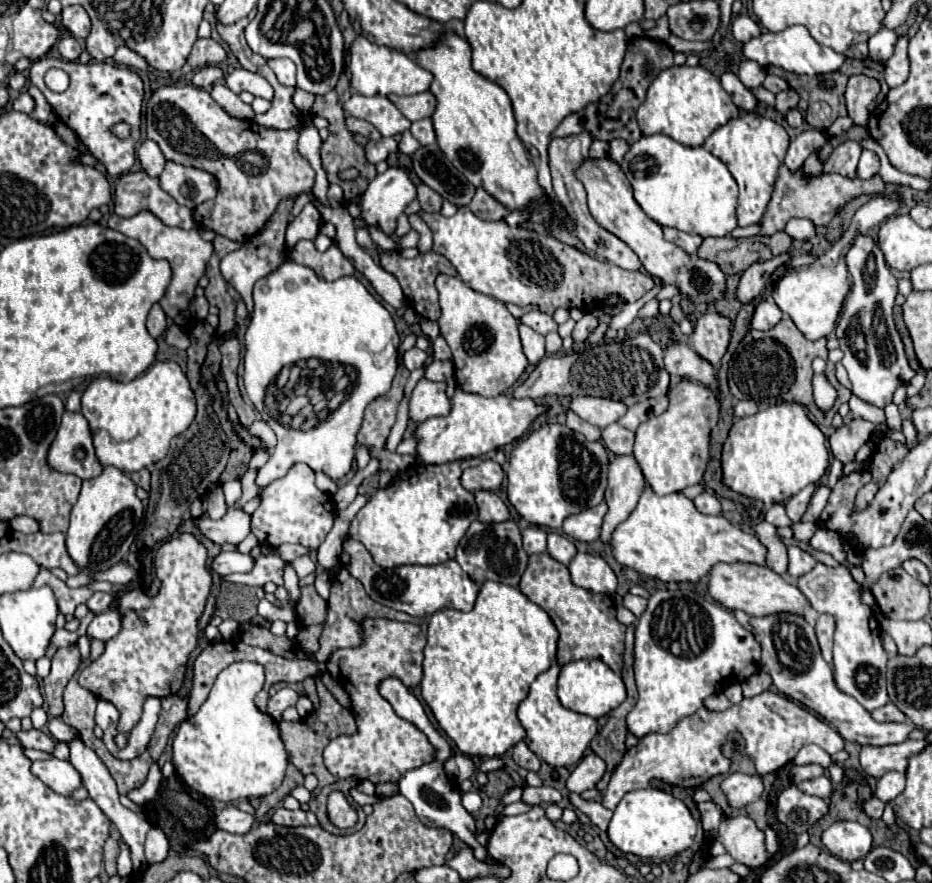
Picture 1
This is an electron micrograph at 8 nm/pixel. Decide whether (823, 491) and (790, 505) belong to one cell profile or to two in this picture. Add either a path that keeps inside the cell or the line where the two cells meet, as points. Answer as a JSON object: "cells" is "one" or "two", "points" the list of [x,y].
{"cells":"two","points":[[801,521],[803,514],[807,511],[810,499],[812,498],[814,491],[816,490],[816,485]]}

